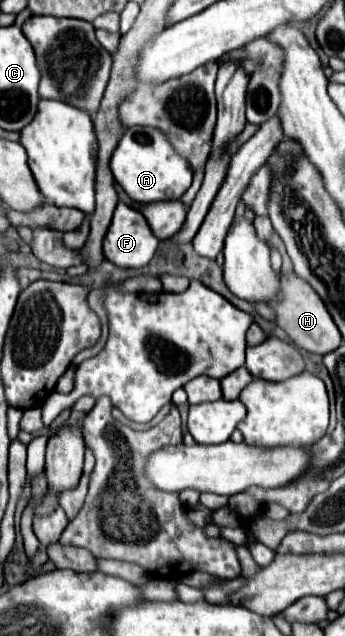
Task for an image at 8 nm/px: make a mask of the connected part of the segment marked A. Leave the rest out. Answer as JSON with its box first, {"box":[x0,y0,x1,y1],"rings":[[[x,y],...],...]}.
{"box":[110,126,192,202],"rings":[[[144,126],[126,128],[124,136],[118,142],[118,148],[112,154],[110,168],[116,182],[136,202],[178,200],[192,184],[192,168],[188,166],[188,162],[180,160],[162,132]]]}

